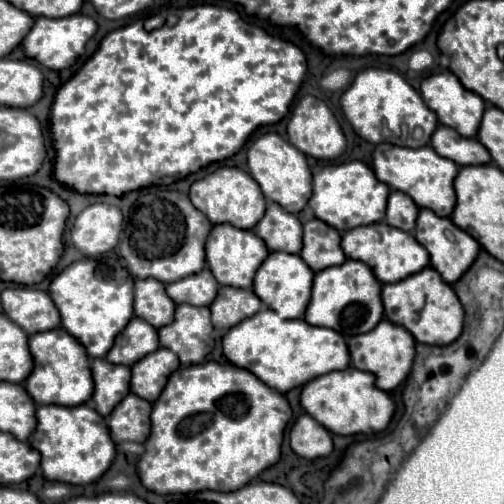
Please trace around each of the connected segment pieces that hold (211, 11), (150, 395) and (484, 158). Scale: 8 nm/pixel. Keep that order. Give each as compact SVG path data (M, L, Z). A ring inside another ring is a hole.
M193 6L193 8L185 8L181 12L181 18L175 26L163 26L159 30L147 32L143 28L143 20L135 20L129 26L123 26L119 30L109 32L101 44L99 50L77 70L75 76L71 76L55 94L53 106L51 106L51 140L53 140L53 148L55 148L55 166L53 166L53 176L57 182L69 186L75 192L81 194L111 194L111 196L123 196L127 192L145 188L149 184L173 184L177 180L183 180L185 176L197 172L199 168L211 164L211 162L219 162L225 158L231 158L233 154L237 154L241 150L241 146L245 144L245 140L249 138L249 134L265 124L275 124L279 122L287 112L289 106L295 98L295 92L299 90L299 84L303 80L307 72L307 62L303 52L279 38L269 36L267 32L263 32L257 26L247 24L237 10L231 8L221 8L221 6Z
M159 348L131 366L131 392L147 402L155 402L171 372L179 368L179 358L169 348Z
M437 126L431 136L431 146L439 152L439 156L449 158L459 166L491 162L491 154L487 152L487 148L483 148L479 140L459 136L453 128L447 126Z

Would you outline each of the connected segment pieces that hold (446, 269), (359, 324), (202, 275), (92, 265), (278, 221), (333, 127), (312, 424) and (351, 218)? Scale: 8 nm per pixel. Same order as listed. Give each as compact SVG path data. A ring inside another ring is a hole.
M421 210L419 218L417 218L417 226L415 226L415 238L419 240L419 244L425 246L425 250L431 256L431 266L443 276L443 280L447 284L453 284L455 280L459 280L459 276L473 264L473 260L477 258L479 252L479 242L469 236L467 232L463 232L461 228L457 228L451 218L439 218L435 216L435 212L431 210Z
M345 260L339 266L325 268L315 274L311 302L305 312L307 324L335 328L335 332L343 336L357 336L375 328L375 324L383 318L381 304L381 282L373 276L371 268L359 260Z
M203 268L197 274L191 274L187 278L181 278L177 282L171 282L165 286L167 296L175 304L193 304L193 306L209 306L213 298L217 296L219 284L209 272L209 268Z
M85 258L69 264L51 280L49 296L59 308L61 326L83 344L89 358L103 358L115 336L133 318L133 278L115 258Z
M275 202L267 204L267 212L257 224L255 232L269 250L281 250L289 254L301 252L301 222Z
M303 96L297 102L291 120L287 124L287 136L295 148L299 148L303 154L313 156L317 160L333 160L345 152L345 136L341 132L339 122L335 120L327 104L315 96Z
M301 414L289 432L291 450L301 458L321 458L329 456L333 450L333 440L329 430L325 430L309 414Z
M349 162L341 166L327 166L313 176L313 196L309 206L319 220L331 224L339 232L345 232L357 226L379 222L387 208L387 196L389 186L379 182L369 166L363 162Z

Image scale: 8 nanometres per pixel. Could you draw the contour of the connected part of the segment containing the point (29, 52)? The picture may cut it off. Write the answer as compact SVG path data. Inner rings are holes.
M73 14L73 16L57 18L57 20L41 16L41 18L35 18L35 24L23 38L21 46L23 46L23 52L27 58L31 58L51 70L63 70L63 68L71 68L77 62L77 58L85 52L87 40L95 32L97 32L95 20L85 14Z

